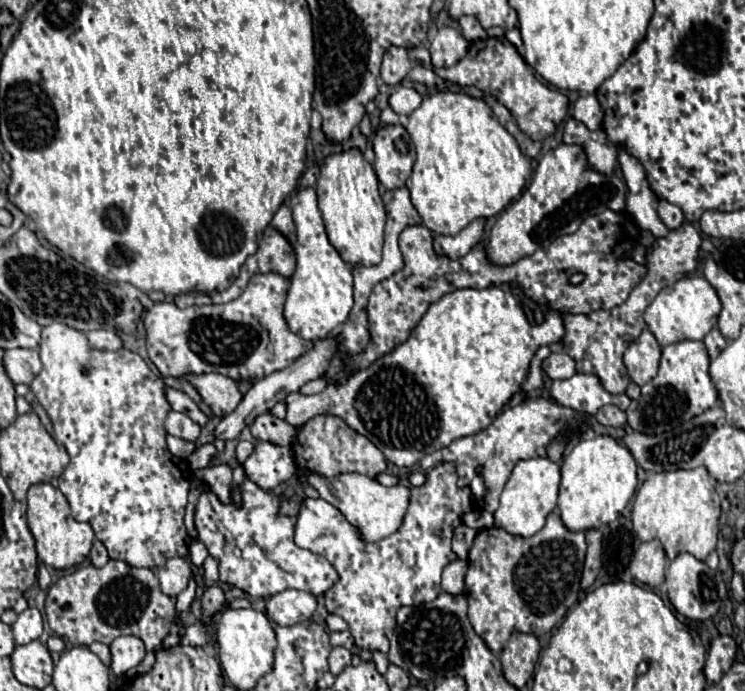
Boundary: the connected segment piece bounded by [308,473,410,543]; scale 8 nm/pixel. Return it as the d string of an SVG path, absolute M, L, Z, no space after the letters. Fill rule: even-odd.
M310 473L308 479L310 479L310 485L318 491L318 495L324 501L332 503L348 519L348 523L356 527L360 539L364 539L366 543L376 543L392 535L402 525L402 519L408 509L408 499L410 499L410 489L404 485L384 487L376 479L370 479L366 475L356 475L356 473L336 475L332 479Z

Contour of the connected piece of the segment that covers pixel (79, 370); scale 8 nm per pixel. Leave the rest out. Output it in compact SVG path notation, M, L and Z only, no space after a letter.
M54 323L42 329L42 339L40 339L40 361L42 361L42 369L40 373L34 377L34 381L30 383L32 393L36 395L36 399L40 401L40 405L44 407L44 411L48 413L52 425L54 425L54 441L58 445L62 445L68 455L70 455L70 463L64 469L64 473L58 477L58 489L64 493L64 497L70 503L72 509L72 517L76 521L84 521L90 523L94 529L94 535L106 545L110 559L122 559L132 567L162 567L168 559L172 557L186 557L188 555L188 545L186 545L186 529L184 529L184 507L188 501L188 491L190 491L190 469L184 461L174 459L168 449L166 449L166 431L164 431L164 419L170 411L170 403L166 399L166 385L164 381L154 375L150 371L150 367L146 365L146 361L138 355L132 353L128 349L120 349L120 351L100 351L94 349L88 343L86 333L76 331L74 327L68 327L64 323Z

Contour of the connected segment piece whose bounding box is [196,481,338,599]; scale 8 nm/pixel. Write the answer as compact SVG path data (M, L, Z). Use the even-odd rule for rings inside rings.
M248 481L248 503L240 507L240 517L234 517L232 505L222 505L212 491L204 491L196 507L198 539L208 547L208 553L220 561L222 583L264 599L284 589L300 589L320 597L338 581L338 573L322 555L300 549L294 543L292 531L296 517L280 517L278 505L280 499L276 495Z

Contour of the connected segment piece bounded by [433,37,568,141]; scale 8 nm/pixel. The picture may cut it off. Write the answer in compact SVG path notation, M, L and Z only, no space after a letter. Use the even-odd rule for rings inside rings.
M488 37L484 41L472 41L466 57L460 59L454 67L433 68L433 70L438 77L446 81L452 81L458 85L474 85L480 91L494 95L498 103L512 113L520 131L528 135L532 141L544 141L546 137L550 137L568 113L568 97L540 83L534 77L534 69L520 57L516 47L494 37Z

